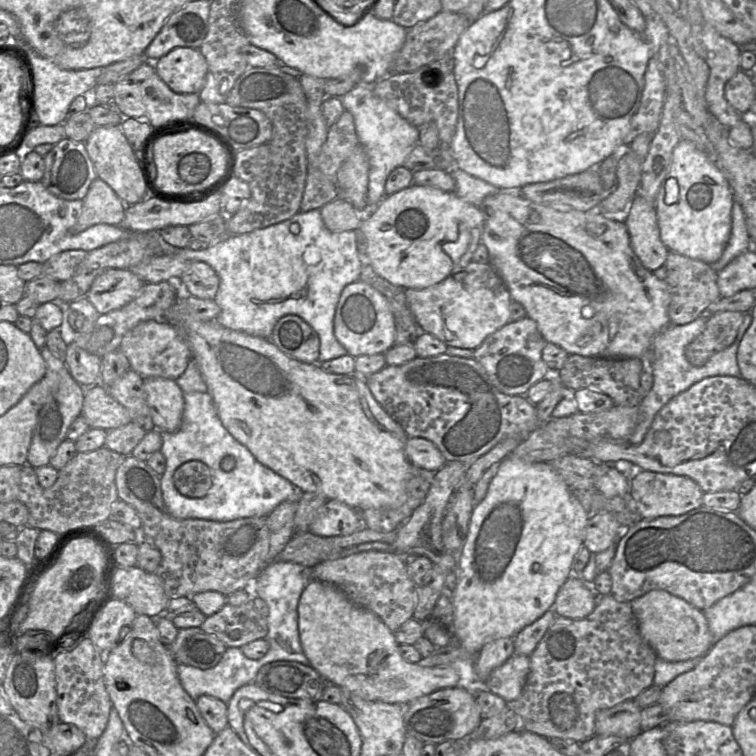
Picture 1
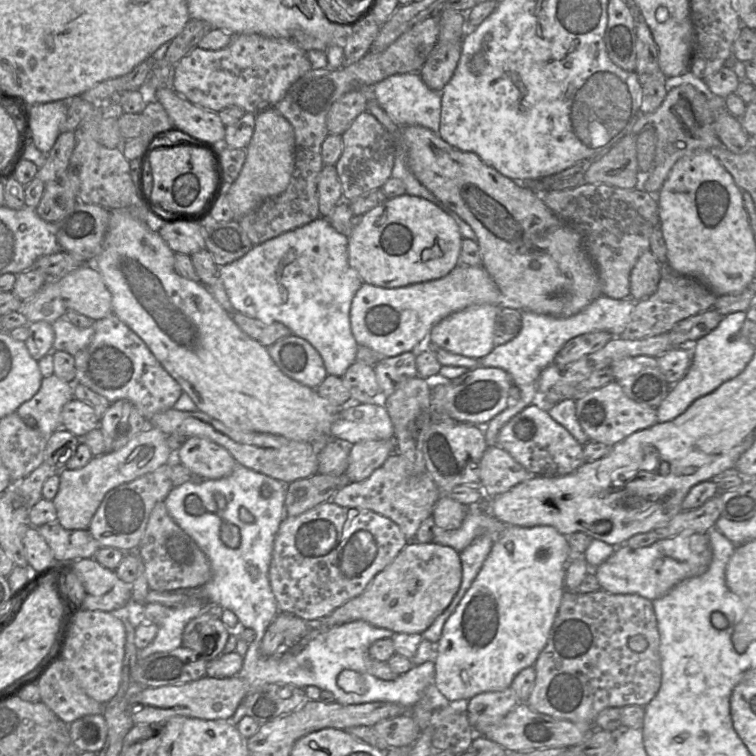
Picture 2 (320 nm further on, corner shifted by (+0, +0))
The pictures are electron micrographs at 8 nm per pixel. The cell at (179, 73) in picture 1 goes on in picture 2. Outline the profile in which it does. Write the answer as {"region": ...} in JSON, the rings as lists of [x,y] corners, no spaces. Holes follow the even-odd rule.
{"region":[[[239,34],[220,50],[195,47],[175,65],[173,88],[189,102],[213,112],[238,106],[257,114],[274,107],[290,86],[310,70],[307,52],[291,38]]]}

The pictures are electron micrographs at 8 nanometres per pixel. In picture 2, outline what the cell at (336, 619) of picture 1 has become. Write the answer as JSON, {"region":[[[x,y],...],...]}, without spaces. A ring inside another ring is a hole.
{"region":[[[511,525],[507,526],[500,536],[496,538],[477,577],[461,599],[454,613],[446,621],[442,636],[436,645],[434,657],[436,669],[435,684],[445,701],[464,704],[464,702],[468,702],[477,694],[505,690],[511,686],[513,679],[521,670],[535,665],[537,658],[548,641],[550,630],[565,593],[564,577],[567,567],[568,547],[567,537],[551,526],[527,528]]]}

